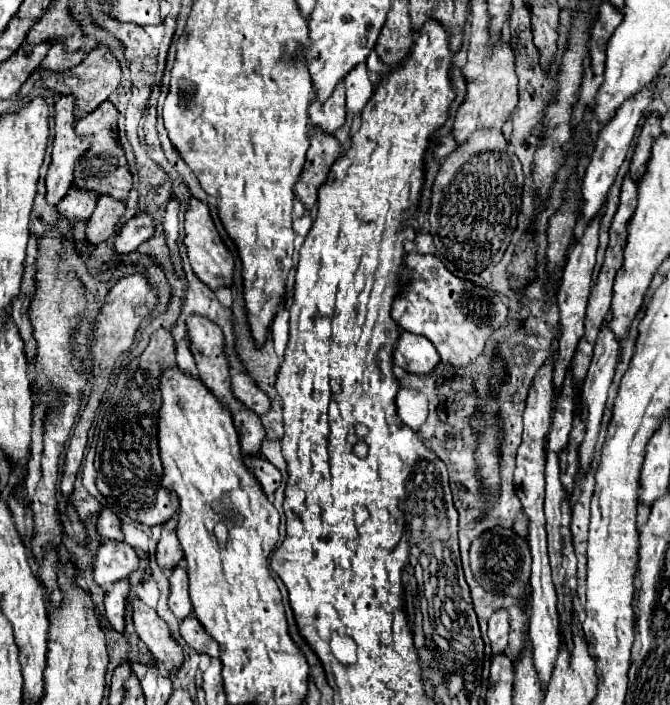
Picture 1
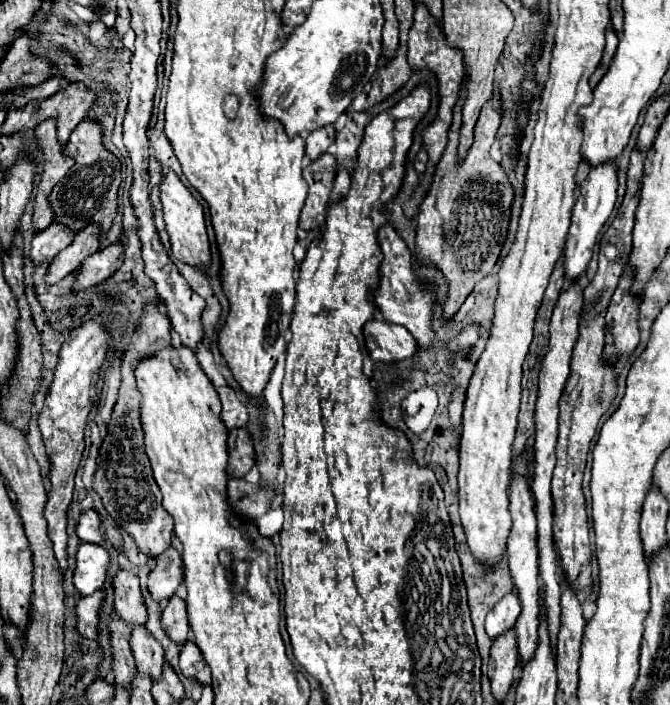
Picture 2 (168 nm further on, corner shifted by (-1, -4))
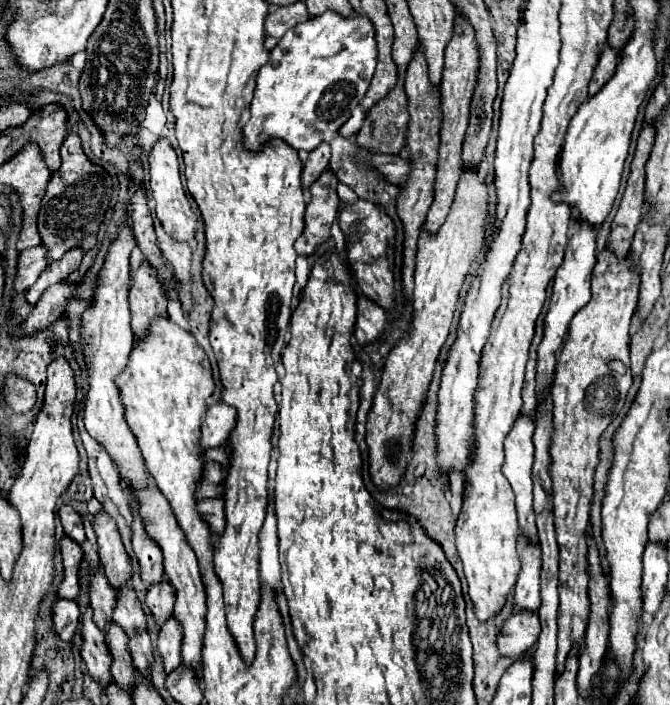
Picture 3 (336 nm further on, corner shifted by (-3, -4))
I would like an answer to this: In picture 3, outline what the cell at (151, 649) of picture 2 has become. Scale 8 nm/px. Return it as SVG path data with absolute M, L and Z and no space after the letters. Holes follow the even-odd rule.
M123 585L117 593L117 607L113 613L113 621L129 637L135 637L139 631L147 629L147 619L145 619L145 613L141 609L141 603L129 585Z

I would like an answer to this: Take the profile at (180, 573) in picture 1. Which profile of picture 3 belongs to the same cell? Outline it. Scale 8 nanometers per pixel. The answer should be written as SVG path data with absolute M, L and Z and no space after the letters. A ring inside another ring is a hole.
M173 617L167 619L165 625L161 627L157 647L159 647L159 653L163 655L165 671L171 673L173 669L177 669L181 663L181 627L173 623Z

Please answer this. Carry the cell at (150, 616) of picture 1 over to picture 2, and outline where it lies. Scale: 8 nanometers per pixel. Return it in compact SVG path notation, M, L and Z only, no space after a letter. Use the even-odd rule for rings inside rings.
M117 571L113 575L113 589L115 589L115 611L121 615L121 619L135 627L135 623L145 625L147 623L147 611L139 589L139 577L133 571Z

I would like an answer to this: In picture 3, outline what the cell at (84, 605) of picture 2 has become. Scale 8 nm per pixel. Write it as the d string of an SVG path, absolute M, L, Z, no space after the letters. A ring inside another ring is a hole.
M59 599L53 607L53 621L59 631L59 637L63 641L73 641L77 629L79 629L79 605L71 599Z

